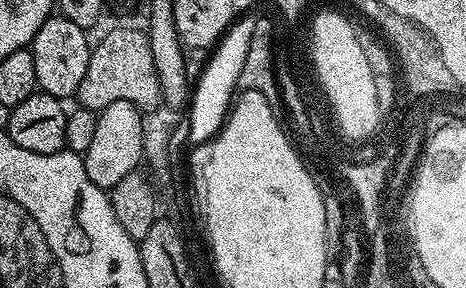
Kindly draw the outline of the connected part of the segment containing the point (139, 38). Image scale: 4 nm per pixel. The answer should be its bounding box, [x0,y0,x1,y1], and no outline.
[76,26,162,112]

